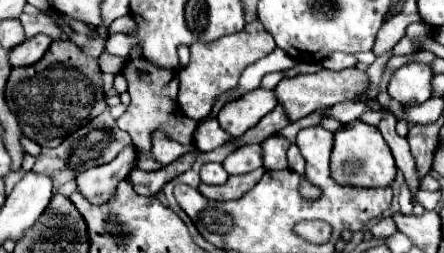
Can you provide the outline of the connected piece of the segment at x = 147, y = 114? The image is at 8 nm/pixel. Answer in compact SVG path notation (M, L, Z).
M142 58L142 60L130 60L122 72L128 78L128 94L132 96L132 102L130 102L128 110L118 118L118 126L132 136L132 144L138 148L136 168L156 170L156 168L160 168L160 164L156 160L152 160L152 156L148 154L150 132L154 128L162 128L168 136L172 136L180 144L188 146L188 144L192 144L196 120L192 120L192 118L176 120L174 118L174 112L178 110L178 100L176 100L176 96L178 96L178 70L158 68L156 64Z

